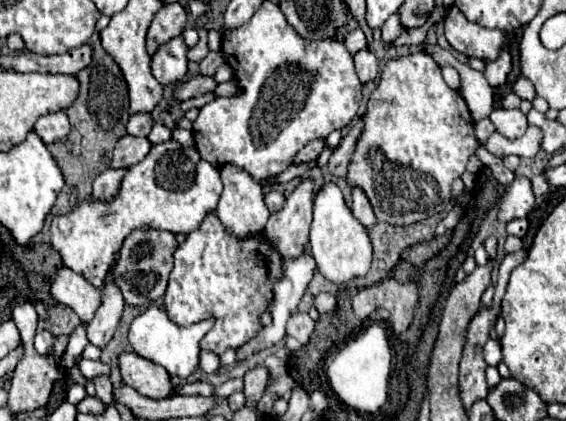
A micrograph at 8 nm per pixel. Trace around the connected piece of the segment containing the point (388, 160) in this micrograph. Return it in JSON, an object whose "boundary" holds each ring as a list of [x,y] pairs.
{"boundary":[[[412,52],[410,56],[390,58],[382,66],[380,84],[368,98],[362,122],[364,122],[362,134],[356,140],[356,148],[348,164],[346,184],[348,188],[360,188],[370,200],[376,220],[386,222],[390,226],[410,226],[450,206],[452,184],[466,172],[468,158],[474,156],[478,148],[486,148],[488,152],[500,158],[508,154],[534,158],[542,142],[542,130],[534,126],[530,126],[528,132],[516,140],[508,140],[502,134],[494,132],[488,136],[486,142],[480,142],[474,134],[474,120],[466,106],[466,100],[462,98],[460,90],[454,90],[444,82],[438,64],[426,52]]]}

